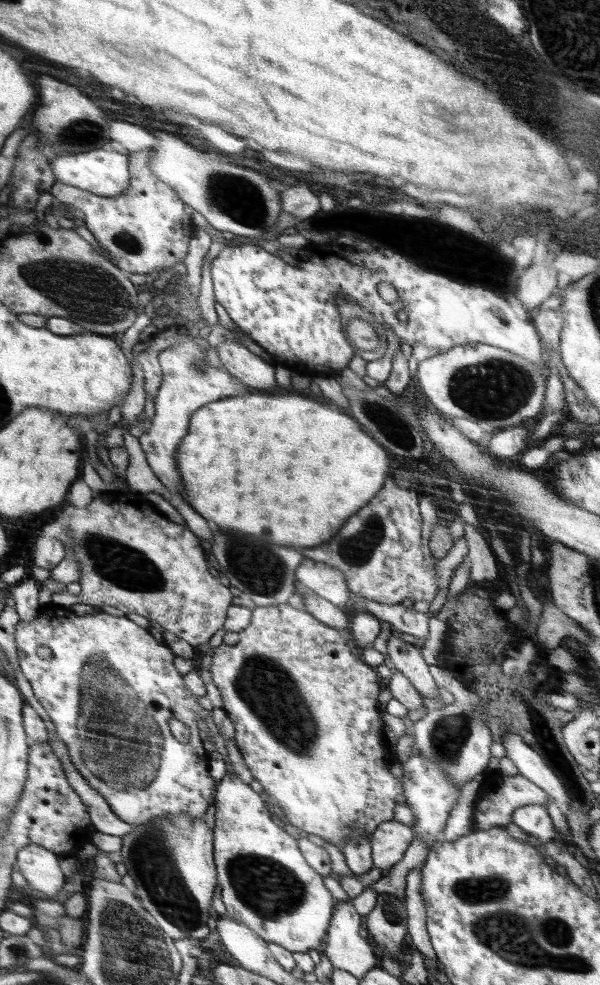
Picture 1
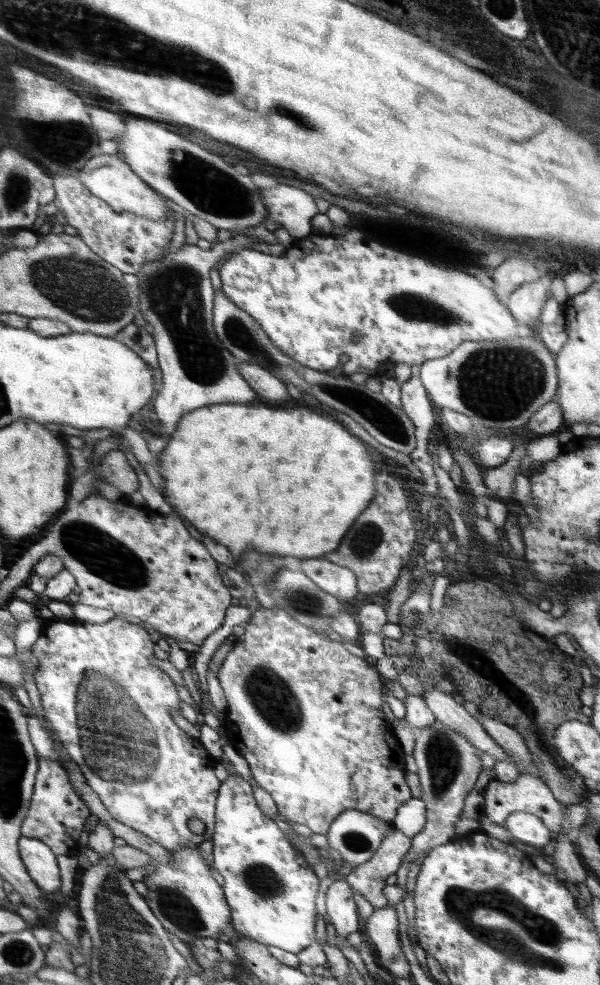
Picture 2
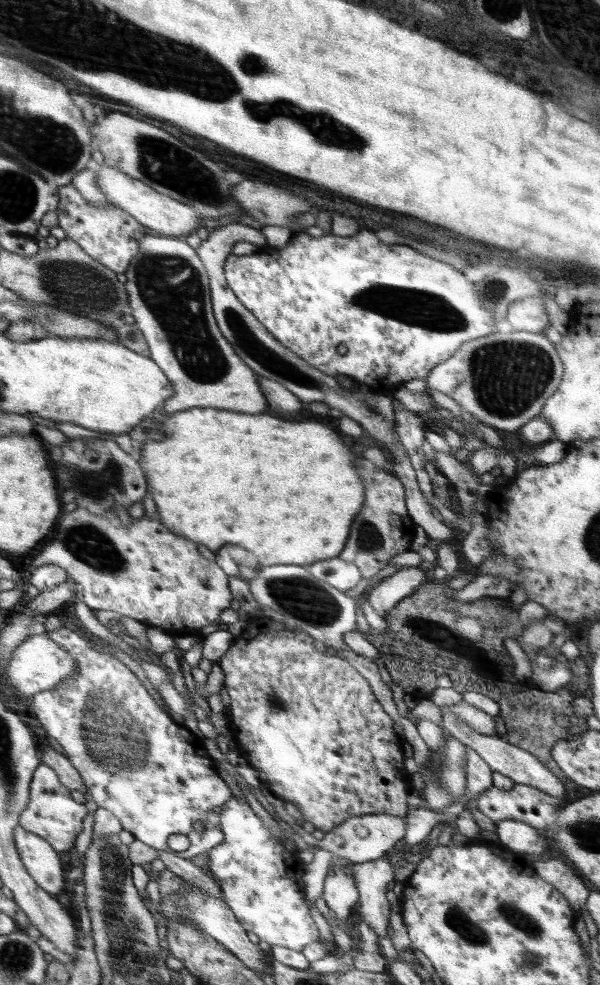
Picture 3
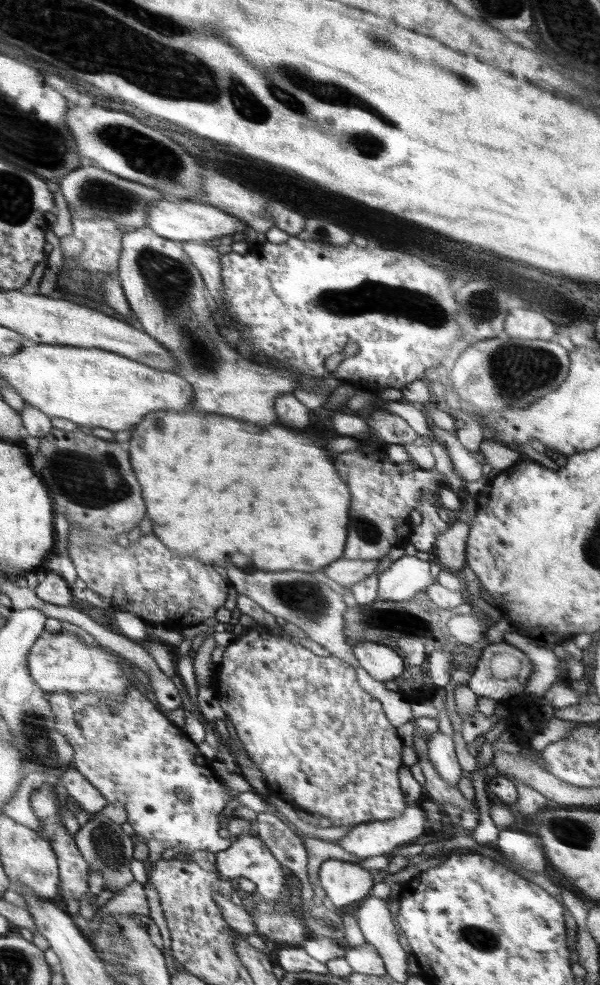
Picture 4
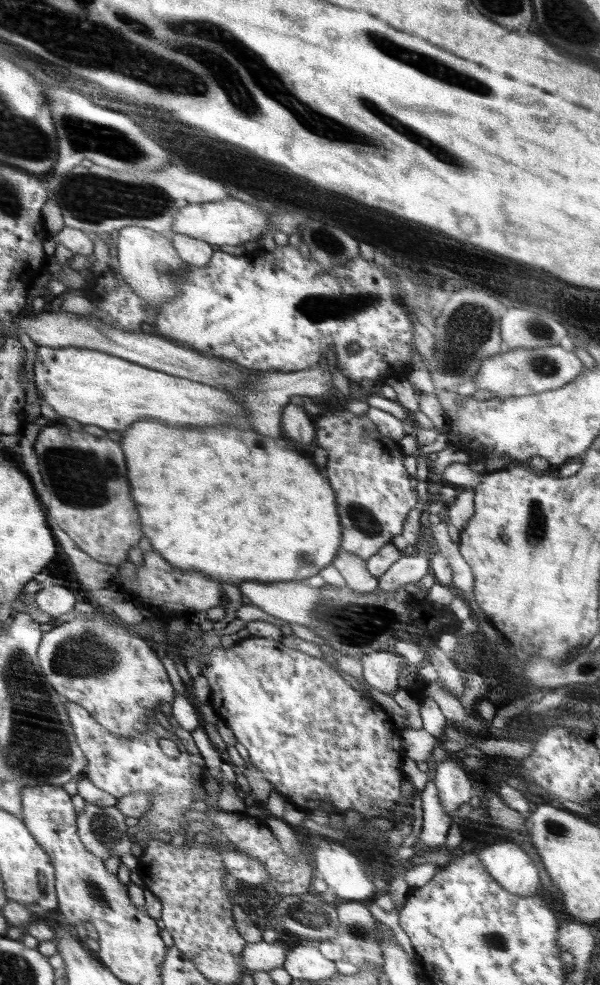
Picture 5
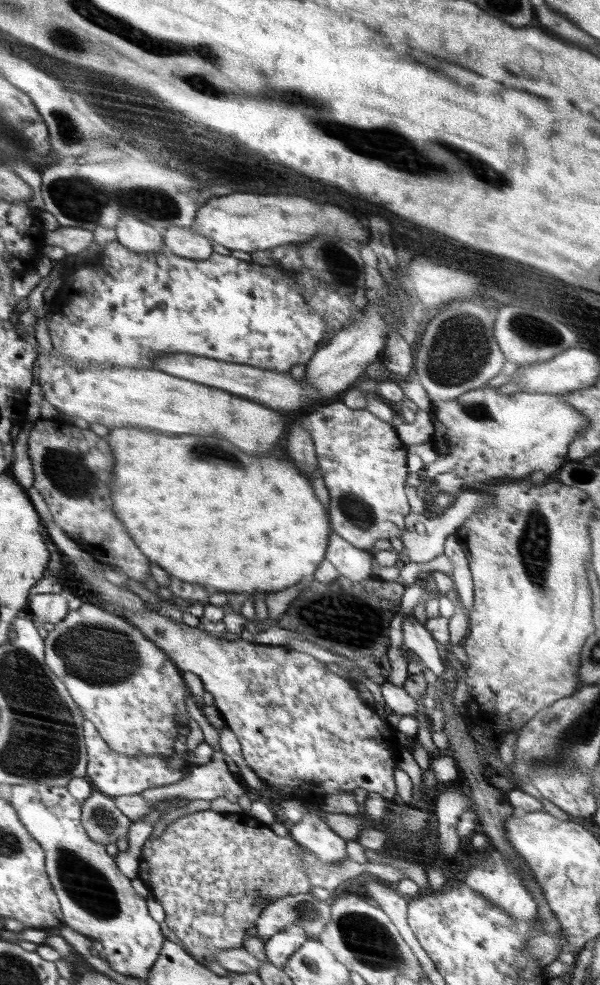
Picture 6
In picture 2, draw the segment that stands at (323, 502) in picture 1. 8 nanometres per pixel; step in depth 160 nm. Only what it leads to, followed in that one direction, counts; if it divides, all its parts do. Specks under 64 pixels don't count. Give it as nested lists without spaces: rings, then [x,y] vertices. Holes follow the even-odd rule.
[[[218,404],[218,406],[209,405],[203,407],[202,410],[194,410],[194,414],[190,414],[190,418],[182,422],[182,430],[178,430],[178,434],[172,434],[169,437],[166,450],[161,454],[159,462],[155,464],[160,476],[164,479],[164,489],[161,493],[173,509],[172,512],[179,514],[186,522],[190,522],[201,534],[206,534],[218,540],[220,544],[228,546],[234,559],[240,557],[242,548],[254,548],[256,552],[262,552],[262,554],[280,554],[280,556],[296,556],[296,558],[324,557],[324,554],[338,548],[350,524],[354,524],[356,518],[368,508],[377,494],[376,478],[374,478],[376,470],[370,460],[370,450],[366,448],[366,444],[360,438],[352,436],[342,424],[338,424],[330,416],[316,414],[306,408],[266,408],[266,406],[244,406],[244,404]]]

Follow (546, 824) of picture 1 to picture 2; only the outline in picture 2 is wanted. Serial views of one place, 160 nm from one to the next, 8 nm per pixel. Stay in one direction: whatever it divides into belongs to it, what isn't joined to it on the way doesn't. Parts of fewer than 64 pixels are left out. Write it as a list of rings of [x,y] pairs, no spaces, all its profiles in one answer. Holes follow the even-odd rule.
[[[523,810],[513,812],[506,817],[506,821],[502,825],[508,829],[516,840],[526,842],[526,846],[538,846],[544,848],[544,844],[548,844],[548,840],[552,840],[552,832],[546,827],[543,819],[538,818],[536,814],[530,814]]]

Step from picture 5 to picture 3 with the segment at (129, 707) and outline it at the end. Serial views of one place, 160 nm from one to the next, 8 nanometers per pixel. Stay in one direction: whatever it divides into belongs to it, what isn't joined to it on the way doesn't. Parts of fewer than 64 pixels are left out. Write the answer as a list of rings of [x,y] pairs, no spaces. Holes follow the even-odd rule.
[[[36,634],[29,636],[13,652],[13,657],[8,661],[4,677],[15,686],[26,703],[30,704],[32,698],[44,689],[53,689],[60,681],[64,681],[74,670],[77,670],[77,662],[73,660],[73,655],[58,646],[47,634]]]

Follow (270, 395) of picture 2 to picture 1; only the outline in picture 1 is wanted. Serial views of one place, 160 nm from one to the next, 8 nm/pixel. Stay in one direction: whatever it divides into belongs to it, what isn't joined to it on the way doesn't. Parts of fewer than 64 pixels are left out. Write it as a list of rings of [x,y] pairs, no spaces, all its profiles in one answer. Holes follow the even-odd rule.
[[[222,343],[214,348],[225,370],[241,383],[250,386],[248,390],[270,390],[276,386],[274,368],[262,358],[252,354],[240,344]]]

